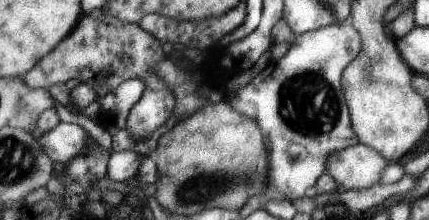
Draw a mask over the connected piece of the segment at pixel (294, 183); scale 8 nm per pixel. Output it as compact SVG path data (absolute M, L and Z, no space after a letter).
M350 21L328 25L318 30L311 30L296 37L295 42L291 44L291 48L283 55L282 59L269 62L267 67L256 78L253 78L249 84L245 84L245 86L234 92L229 89L224 92L224 100L226 100L229 105L235 108L239 114L251 117L251 120L255 120L255 122L259 124L259 128L262 130L263 144L266 144L267 156L269 156L269 162L267 162L268 187L272 186L273 188L277 188L277 190L284 194L286 199L289 199L291 202L302 198L305 195L305 191L318 183L322 175L327 173L327 156L330 156L331 152L345 150L347 146L353 146L353 144L359 143L357 134L351 128L350 112L343 95L341 76L343 75L343 70L347 68L347 64L362 52L363 46L362 34L357 28L354 28Z

